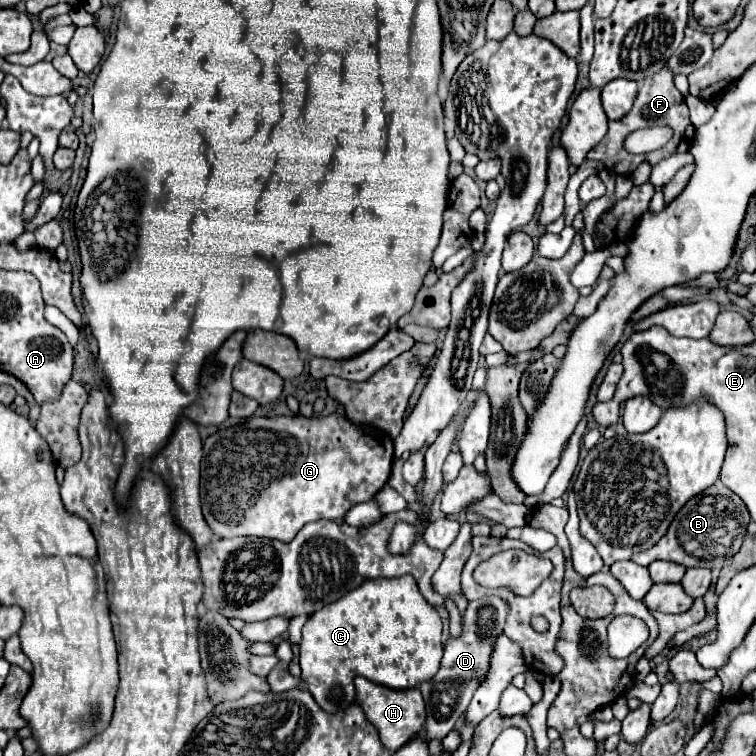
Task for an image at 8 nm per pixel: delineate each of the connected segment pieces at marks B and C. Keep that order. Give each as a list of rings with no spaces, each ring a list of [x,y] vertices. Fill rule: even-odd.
[[[717,481],[703,493],[689,499],[671,521],[663,539],[659,539],[651,549],[631,555],[631,561],[637,565],[649,565],[657,559],[665,559],[681,563],[685,567],[723,569],[731,561],[731,557],[739,551],[749,521],[751,517],[741,497],[735,495],[731,489],[727,489],[721,481]]]
[[[403,575],[399,579],[369,579],[363,583],[363,587],[351,591],[351,595],[331,603],[331,607],[315,611],[307,619],[299,645],[299,657],[301,677],[319,707],[327,713],[341,713],[355,703],[353,679],[359,675],[389,689],[411,689],[433,679],[443,657],[441,617],[435,607],[431,607],[423,595],[419,595],[411,575]]]

